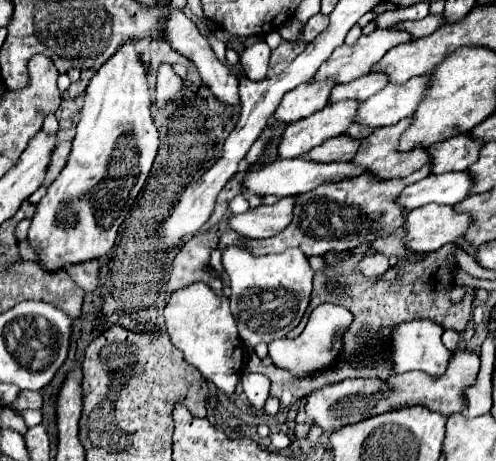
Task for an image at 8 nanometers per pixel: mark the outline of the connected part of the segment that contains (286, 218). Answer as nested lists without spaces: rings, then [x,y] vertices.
[[[296,196],[280,198],[272,206],[258,206],[258,208],[250,208],[244,214],[232,216],[228,224],[232,230],[236,230],[246,238],[256,238],[256,240],[272,238],[292,222],[294,204],[296,204]]]

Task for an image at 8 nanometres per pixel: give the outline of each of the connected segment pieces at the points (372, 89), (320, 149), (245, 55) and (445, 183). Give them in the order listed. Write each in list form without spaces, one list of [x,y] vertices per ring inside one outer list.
[[[372,72],[362,78],[356,78],[348,84],[338,84],[336,90],[332,90],[332,102],[354,98],[354,100],[366,100],[380,92],[388,84],[388,74],[384,72]]]
[[[340,134],[336,138],[328,138],[326,142],[318,144],[316,148],[312,148],[306,158],[312,158],[316,162],[334,162],[334,160],[340,160],[340,162],[350,162],[356,154],[356,150],[360,148],[360,142],[362,140],[356,140],[352,136],[346,136],[346,134]]]
[[[260,40],[252,48],[246,48],[240,56],[240,64],[246,70],[246,76],[250,80],[264,80],[268,76],[268,62],[270,62],[270,46]]]
[[[446,172],[430,174],[410,184],[398,198],[398,204],[406,210],[436,202],[436,204],[458,204],[470,196],[474,188],[474,176],[470,172]]]

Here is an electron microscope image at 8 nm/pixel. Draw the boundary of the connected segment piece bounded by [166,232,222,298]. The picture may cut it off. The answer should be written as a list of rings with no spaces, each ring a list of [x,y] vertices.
[[[200,232],[200,234],[192,236],[178,250],[174,264],[170,268],[170,276],[168,276],[168,284],[166,284],[166,298],[172,290],[188,286],[196,280],[208,282],[208,286],[212,286],[218,294],[222,294],[220,280],[216,280],[208,272],[204,272],[204,266],[208,264],[208,258],[210,258],[210,250],[216,244],[218,244],[218,236],[214,232]]]

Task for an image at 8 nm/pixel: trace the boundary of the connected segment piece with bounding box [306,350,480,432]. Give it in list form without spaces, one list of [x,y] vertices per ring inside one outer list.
[[[456,350],[444,378],[430,378],[424,372],[404,372],[394,374],[386,382],[384,380],[342,380],[338,384],[328,384],[324,388],[318,388],[306,396],[306,414],[318,424],[322,430],[332,432],[344,424],[352,424],[364,418],[370,418],[372,414],[382,414],[388,410],[396,410],[400,406],[412,406],[422,404],[430,410],[442,412],[442,414],[454,414],[464,408],[464,388],[474,384],[476,374],[480,368],[478,354]]]

